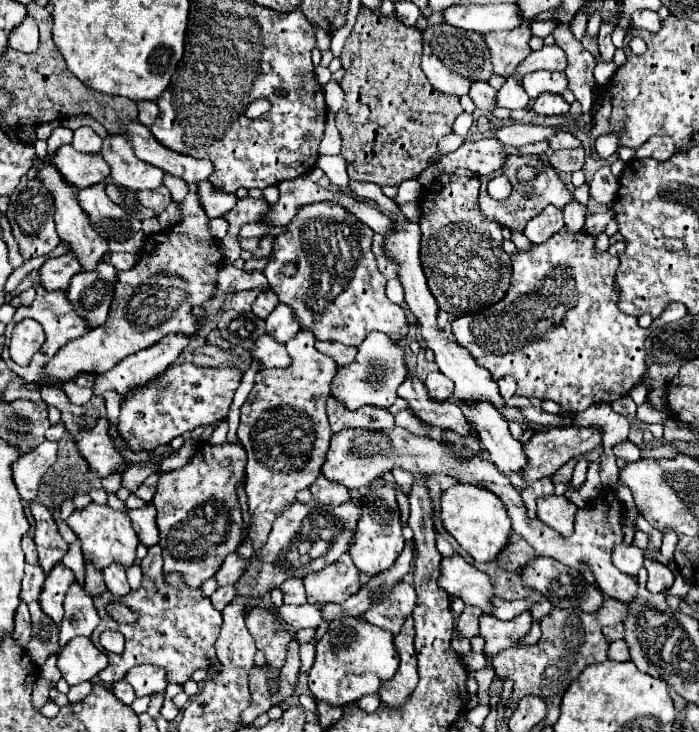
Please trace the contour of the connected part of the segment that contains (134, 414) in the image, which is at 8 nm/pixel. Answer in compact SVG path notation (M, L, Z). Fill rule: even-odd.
M195 363L171 365L147 387L123 399L117 427L119 435L133 451L143 451L165 445L195 427L219 423L229 413L233 393L241 385L241 373L241 367L235 363L225 367L199 367Z

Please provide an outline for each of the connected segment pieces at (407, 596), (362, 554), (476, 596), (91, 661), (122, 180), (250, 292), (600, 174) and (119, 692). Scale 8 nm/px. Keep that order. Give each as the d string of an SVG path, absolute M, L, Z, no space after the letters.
M401 581L401 583L397 583L397 587L393 587L393 591L387 597L379 595L377 603L363 617L369 623L397 635L401 631L401 625L405 623L405 619L413 613L415 605L417 605L415 587Z
M385 485L381 489L367 491L363 495L363 515L357 523L357 537L349 549L349 553L353 555L353 563L365 575L379 575L381 571L387 571L395 563L395 559L403 551L403 545L405 539L401 533L395 489L391 485Z
M461 555L443 557L439 583L449 595L459 595L467 605L481 607L483 613L493 613L493 583L489 575L475 569Z
M75 637L57 653L57 667L69 685L91 681L107 663L107 655L89 637Z
M107 135L103 139L101 155L111 165L111 177L117 185L141 191L141 189L157 189L163 185L165 171L137 159L133 153L133 145L125 135Z
M247 289L247 291L233 293L233 297L231 297L231 309L235 309L235 311L251 311L251 305L257 299L259 293L261 291L257 291L257 289Z
M601 169L593 175L593 185L591 185L591 197L599 203L609 205L619 191L619 179L609 171L609 169Z
M121 679L121 681L117 681L117 683L113 685L113 693L115 693L115 697L117 697L121 703L125 703L125 705L131 705L131 703L137 699L133 687L129 687L129 683L127 683L125 679Z

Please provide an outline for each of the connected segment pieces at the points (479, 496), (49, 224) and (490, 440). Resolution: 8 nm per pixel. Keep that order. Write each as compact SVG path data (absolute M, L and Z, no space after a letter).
M457 483L441 493L441 521L443 527L455 537L455 541L475 559L475 561L495 561L499 553L509 543L511 519L503 501L485 491L483 487L473 487L465 483Z
M23 179L13 195L9 197L7 219L13 229L13 237L19 245L19 253L23 259L33 259L39 255L51 253L59 245L59 235L53 223L53 195L37 181L37 179Z
M459 403L459 407L479 433L481 443L489 453L489 461L493 461L497 469L501 469L505 475L525 469L529 459L521 441L511 437L505 417L491 403Z

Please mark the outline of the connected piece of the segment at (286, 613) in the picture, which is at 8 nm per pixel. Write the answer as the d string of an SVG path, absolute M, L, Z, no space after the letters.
M305 603L305 605L281 605L279 615L295 631L305 629L305 627L319 629L323 625L323 605L321 603L315 603L315 605L309 605L309 603Z

